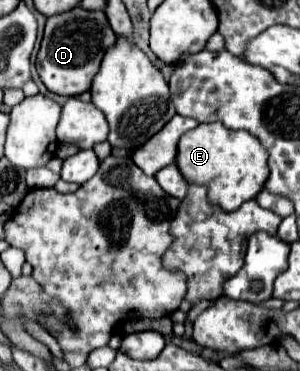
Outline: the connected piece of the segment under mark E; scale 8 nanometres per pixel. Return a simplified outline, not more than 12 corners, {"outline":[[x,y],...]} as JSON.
{"outline":[[199,124],[177,166],[225,212],[269,176],[263,144],[245,130]]}

